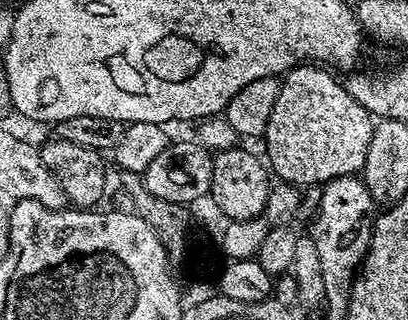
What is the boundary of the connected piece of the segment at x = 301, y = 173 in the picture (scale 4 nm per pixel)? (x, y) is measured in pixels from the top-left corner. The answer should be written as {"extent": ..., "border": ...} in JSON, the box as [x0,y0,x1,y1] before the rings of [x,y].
{"extent":[264,62,375,186],"border":[[[307,62],[281,77],[280,98],[276,98],[264,137],[265,159],[279,181],[321,186],[341,176],[361,173],[366,164],[375,117],[352,98],[341,79],[326,72],[325,67]]]}

